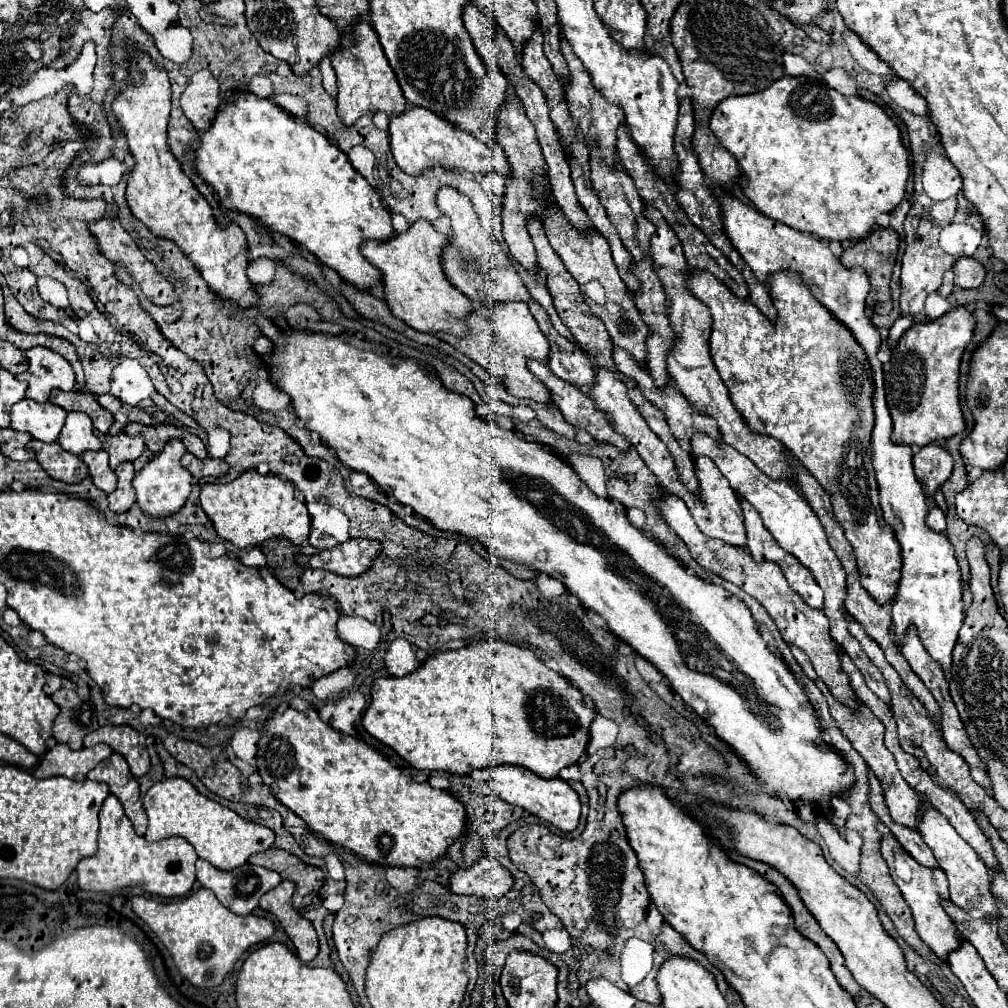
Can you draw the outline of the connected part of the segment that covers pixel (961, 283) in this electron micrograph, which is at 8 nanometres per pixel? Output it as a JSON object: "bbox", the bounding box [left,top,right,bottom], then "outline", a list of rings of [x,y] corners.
{"bbox":[954,257,986,289],"outline":[[[960,257],[954,267],[954,283],[962,289],[976,289],[986,277],[986,269],[974,257]]]}

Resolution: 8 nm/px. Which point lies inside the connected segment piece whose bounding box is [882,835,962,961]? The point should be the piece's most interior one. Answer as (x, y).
(922, 888)

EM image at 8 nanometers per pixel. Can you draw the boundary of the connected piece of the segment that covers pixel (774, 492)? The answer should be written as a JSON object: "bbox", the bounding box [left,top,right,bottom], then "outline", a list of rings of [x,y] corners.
{"bbox":[692,435,890,707],"outline":[[[696,435],[696,441],[692,441],[692,453],[694,455],[706,455],[710,457],[716,467],[720,469],[720,473],[730,481],[730,487],[742,495],[750,505],[756,507],[756,511],[760,513],[764,527],[774,535],[774,539],[778,541],[778,545],[782,545],[782,549],[786,549],[788,553],[792,553],[816,579],[816,583],[824,589],[824,615],[830,621],[830,633],[832,639],[836,643],[840,643],[844,647],[844,651],[850,655],[850,659],[854,661],[854,665],[860,669],[860,673],[866,679],[866,685],[890,707],[890,693],[886,687],[886,681],[882,677],[882,673],[878,671],[878,667],[868,659],[868,655],[862,651],[862,647],[858,645],[858,641],[850,635],[848,631],[848,621],[844,617],[844,599],[846,599],[846,573],[836,557],[836,553],[832,551],[832,547],[826,541],[826,533],[824,527],[820,525],[816,513],[810,509],[810,505],[806,503],[806,499],[802,499],[796,489],[792,489],[792,485],[784,485],[784,481],[768,481],[768,477],[764,477],[764,473],[760,473],[760,469],[756,469],[756,465],[752,465],[752,461],[748,461],[748,457],[736,453],[736,449],[728,449],[728,445],[716,445],[716,441],[712,441],[710,437],[704,435]]]}

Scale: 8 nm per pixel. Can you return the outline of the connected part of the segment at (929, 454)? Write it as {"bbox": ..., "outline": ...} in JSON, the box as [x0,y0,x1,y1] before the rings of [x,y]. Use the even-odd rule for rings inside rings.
{"bbox":[914,445,952,495],"outline":[[[924,445],[914,453],[914,473],[916,477],[924,477],[924,491],[934,495],[934,491],[944,483],[944,479],[952,473],[952,455],[942,445]]]}

